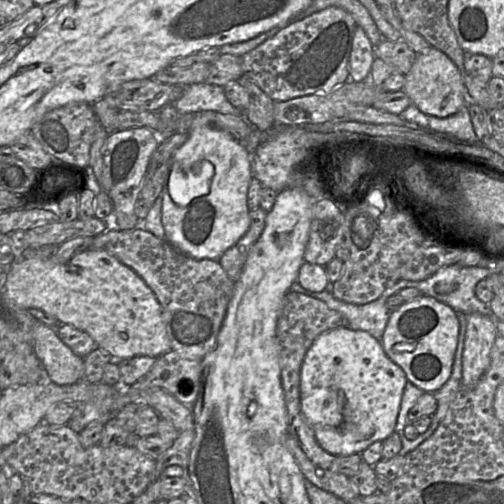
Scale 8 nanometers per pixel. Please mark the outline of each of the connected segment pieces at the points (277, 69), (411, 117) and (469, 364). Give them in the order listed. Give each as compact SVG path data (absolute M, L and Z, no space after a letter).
M328 7L303 19L294 19L273 37L242 56L244 75L260 87L272 100L287 101L317 93L329 93L350 80L349 60L357 24L338 7Z
M467 103L457 113L444 118L425 114L414 104L408 106L400 115L407 122L415 123L424 129L451 135L458 141L467 144L480 144L473 129Z
M480 313L467 315L461 387L473 387L489 368L491 350L498 336L496 321L499 320Z

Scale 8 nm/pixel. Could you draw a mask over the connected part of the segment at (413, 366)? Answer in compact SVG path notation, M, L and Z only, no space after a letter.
M422 295L391 312L381 344L387 356L400 366L407 380L424 392L433 393L449 379L457 349L460 323L447 304Z

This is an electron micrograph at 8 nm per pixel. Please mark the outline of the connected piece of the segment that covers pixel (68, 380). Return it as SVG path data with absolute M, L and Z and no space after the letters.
M36 321L33 350L51 382L71 385L83 379L84 359L61 341L55 328Z

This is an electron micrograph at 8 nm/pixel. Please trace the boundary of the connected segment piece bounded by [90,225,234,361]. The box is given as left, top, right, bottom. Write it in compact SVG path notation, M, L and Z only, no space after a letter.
M139 225L131 230L109 228L96 235L90 249L104 250L134 270L151 288L161 307L171 350L190 360L202 360L216 345L228 304L234 292L234 282L229 278L218 260L194 259L175 247L166 239L160 239Z

